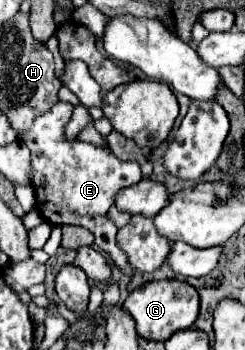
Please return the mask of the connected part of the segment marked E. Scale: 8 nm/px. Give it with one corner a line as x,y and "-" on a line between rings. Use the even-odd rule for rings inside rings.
56,102
48,112
34,118
30,130
20,138
32,152
30,158
30,184
36,194
36,206
42,218
54,226
82,226
94,234
94,246
108,254
110,262
126,276
134,276
134,268
128,256
116,246
116,224
106,218
108,208
120,190
134,186
142,180
140,166
118,160
108,148
98,148
80,140
68,140
64,126
72,115
74,106
68,102

